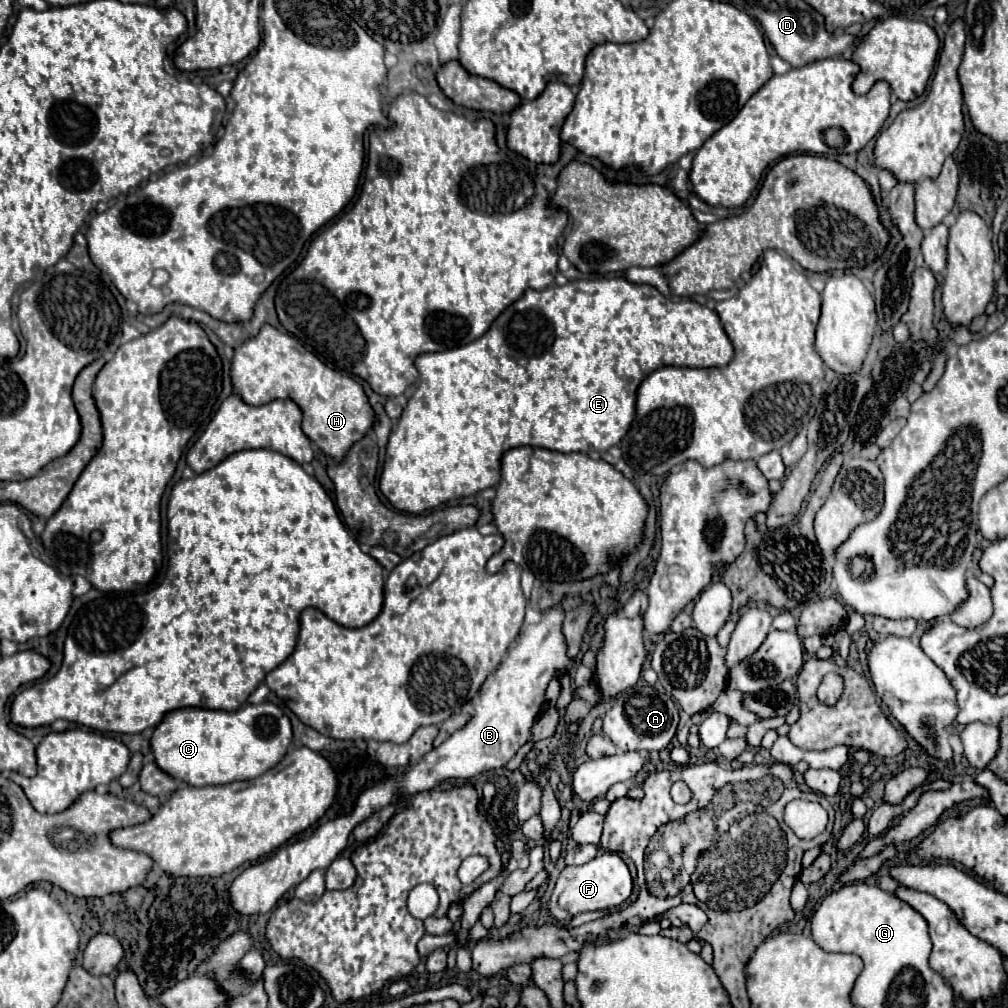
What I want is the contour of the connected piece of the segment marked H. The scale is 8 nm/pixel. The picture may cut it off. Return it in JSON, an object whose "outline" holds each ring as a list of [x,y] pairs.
{"outline":[[[265,324],[257,338],[247,340],[235,350],[231,360],[233,386],[251,406],[261,406],[277,398],[291,398],[303,410],[303,432],[329,458],[341,462],[349,448],[359,442],[377,422],[363,386],[325,366],[297,338]]]}

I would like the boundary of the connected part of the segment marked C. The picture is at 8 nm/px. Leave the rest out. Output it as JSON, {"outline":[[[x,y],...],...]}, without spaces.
{"outline":[[[271,702],[245,704],[245,708],[233,712],[189,706],[171,710],[163,716],[163,720],[153,730],[151,750],[155,754],[155,764],[171,778],[187,782],[189,786],[209,786],[209,784],[229,784],[235,780],[249,780],[267,772],[285,756],[291,738],[293,732],[289,718],[285,718],[285,712]]]}

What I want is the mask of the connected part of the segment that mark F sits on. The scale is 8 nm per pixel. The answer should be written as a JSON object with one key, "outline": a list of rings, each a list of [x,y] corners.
{"outline":[[[605,852],[601,856],[595,856],[587,864],[563,868],[555,884],[555,894],[551,894],[551,900],[549,900],[549,912],[551,916],[555,916],[555,920],[565,922],[579,912],[611,910],[629,898],[631,888],[633,888],[633,880],[627,864],[617,854]]]}

